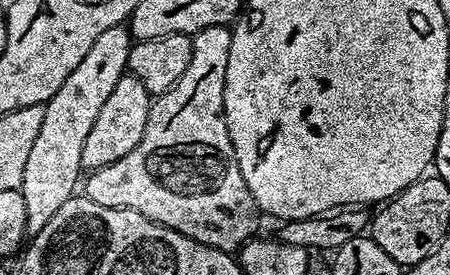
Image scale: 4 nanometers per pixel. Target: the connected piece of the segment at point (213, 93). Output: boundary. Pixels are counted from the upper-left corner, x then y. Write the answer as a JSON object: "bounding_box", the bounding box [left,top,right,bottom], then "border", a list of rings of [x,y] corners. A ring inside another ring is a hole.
{"bounding_box":[84,26,259,252],"border":[[[229,26],[203,28],[192,35],[191,64],[187,64],[183,76],[166,94],[160,95],[150,105],[147,128],[143,140],[115,164],[92,171],[84,179],[84,197],[103,204],[103,208],[123,208],[147,216],[147,220],[163,224],[199,244],[207,244],[216,250],[236,252],[258,233],[259,211],[251,196],[251,188],[239,172],[239,160],[235,160],[235,148],[231,148],[231,136],[225,123],[223,88],[227,76],[227,59],[231,56],[232,29]]]}

